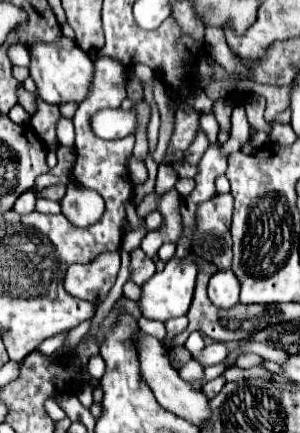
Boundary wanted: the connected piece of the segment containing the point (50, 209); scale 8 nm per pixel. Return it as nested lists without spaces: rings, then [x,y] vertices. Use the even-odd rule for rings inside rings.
[[[40,197],[40,199],[36,199],[36,211],[38,213],[60,213],[60,203]]]

